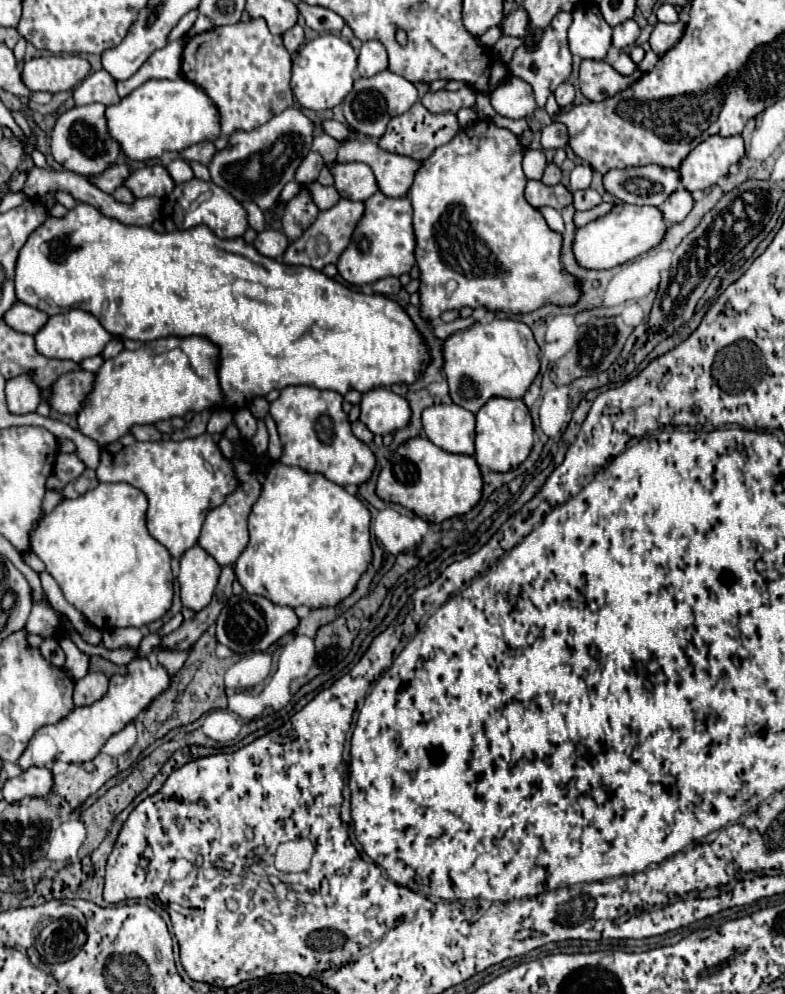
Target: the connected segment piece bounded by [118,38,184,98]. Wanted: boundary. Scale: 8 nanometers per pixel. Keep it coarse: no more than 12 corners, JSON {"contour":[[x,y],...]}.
{"contour":[[184,38],[156,50],[140,70],[118,82],[128,96],[146,80],[176,80]]}

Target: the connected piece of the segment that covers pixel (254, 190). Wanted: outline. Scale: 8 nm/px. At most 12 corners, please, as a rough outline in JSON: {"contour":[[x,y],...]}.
{"contour":[[288,108],[236,132],[208,164],[238,202],[268,210],[312,150]]}

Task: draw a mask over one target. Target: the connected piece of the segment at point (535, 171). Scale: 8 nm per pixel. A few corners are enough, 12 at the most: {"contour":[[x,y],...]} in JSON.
{"contour":[[528,150],[524,154],[526,178],[540,180],[546,168],[544,152]]}

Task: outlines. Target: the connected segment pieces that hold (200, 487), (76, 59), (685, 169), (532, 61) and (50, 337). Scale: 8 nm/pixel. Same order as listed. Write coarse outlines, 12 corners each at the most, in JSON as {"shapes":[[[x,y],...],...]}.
{"shapes":[[[210,434],[100,450],[98,482],[148,500],[148,532],[176,558],[236,488]],[[84,56],[24,62],[30,92],[72,90],[90,72]],[[708,136],[680,164],[688,192],[706,190],[744,156],[740,136]],[[558,12],[536,50],[518,48],[510,74],[528,82],[538,108],[570,76],[566,30]],[[80,308],[50,316],[34,334],[38,354],[100,354],[112,336]]]}

